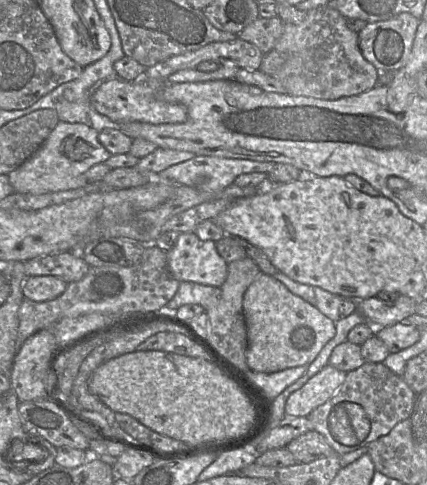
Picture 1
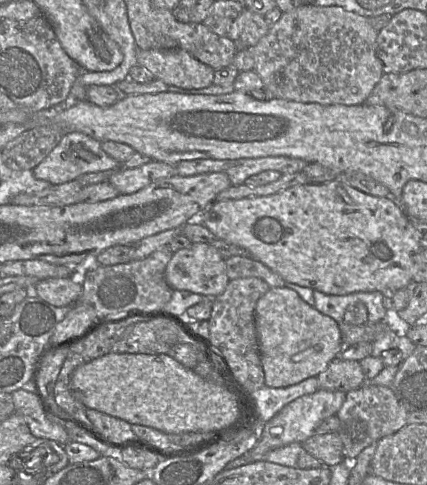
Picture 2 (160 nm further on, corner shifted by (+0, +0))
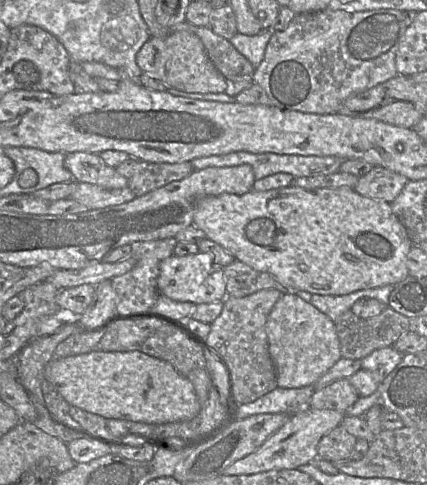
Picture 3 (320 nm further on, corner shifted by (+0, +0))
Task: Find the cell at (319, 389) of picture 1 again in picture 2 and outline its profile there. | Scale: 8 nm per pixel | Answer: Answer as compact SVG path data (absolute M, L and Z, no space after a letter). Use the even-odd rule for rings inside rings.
M318 389L316 392L301 396L285 405L271 420L260 424L260 440L248 451L250 463L263 460L263 455L273 449L291 443L303 443L315 434L319 423L330 416L336 415L345 401L346 393Z

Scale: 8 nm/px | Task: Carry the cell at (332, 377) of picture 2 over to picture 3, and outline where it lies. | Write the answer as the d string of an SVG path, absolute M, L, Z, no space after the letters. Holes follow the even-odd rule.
M340 379L316 390L310 400L309 407L316 410L330 409L346 413L358 398L359 395L349 379Z

